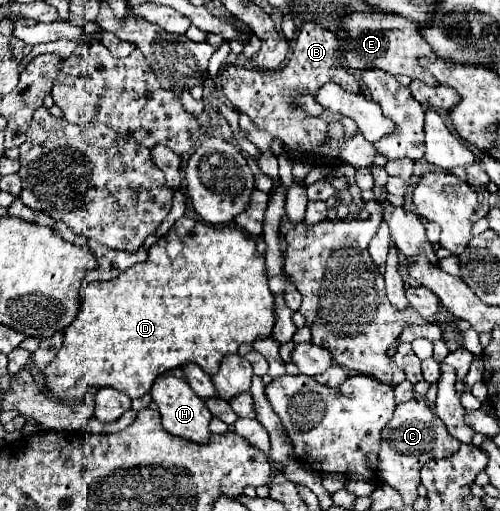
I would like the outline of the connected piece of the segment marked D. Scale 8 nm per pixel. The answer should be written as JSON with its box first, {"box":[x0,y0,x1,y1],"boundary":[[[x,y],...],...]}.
{"box":[43,219,275,401],"boundary":[[[179,219],[167,231],[167,235],[159,237],[157,243],[151,245],[151,249],[147,251],[147,259],[143,263],[137,263],[131,269],[119,273],[117,279],[95,281],[95,283],[87,285],[87,295],[85,295],[85,299],[83,299],[83,303],[79,307],[79,313],[77,313],[75,321],[65,329],[63,347],[57,351],[55,359],[47,365],[47,369],[43,373],[45,373],[45,379],[47,379],[49,391],[55,397],[59,397],[59,399],[81,401],[85,397],[87,387],[91,387],[91,385],[95,385],[95,387],[113,387],[113,389],[129,395],[131,399],[135,399],[135,397],[141,397],[141,395],[149,393],[149,389],[151,389],[153,381],[157,379],[157,375],[161,375],[167,369],[181,367],[187,361],[197,363],[207,375],[215,375],[217,369],[219,369],[219,365],[221,365],[221,359],[225,355],[237,353],[237,349],[239,349],[241,343],[251,343],[255,339],[269,337],[271,331],[273,331],[273,325],[275,325],[275,295],[269,289],[269,275],[267,275],[267,267],[265,267],[265,255],[257,255],[257,251],[255,251],[255,239],[249,237],[239,227],[229,227],[229,225],[225,225],[225,227],[213,227],[213,225],[207,225],[207,223],[201,223],[201,221]]]}

